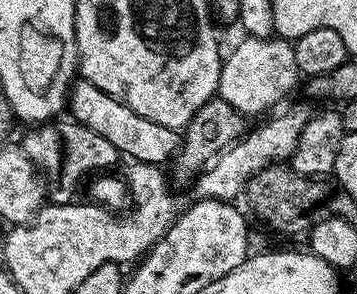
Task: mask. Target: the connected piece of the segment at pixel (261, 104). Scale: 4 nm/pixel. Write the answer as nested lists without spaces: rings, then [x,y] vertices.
[[[278,36],[242,38],[243,42],[222,58],[223,70],[219,72],[218,96],[229,103],[238,113],[263,113],[271,109],[298,81],[301,74],[294,44]]]

